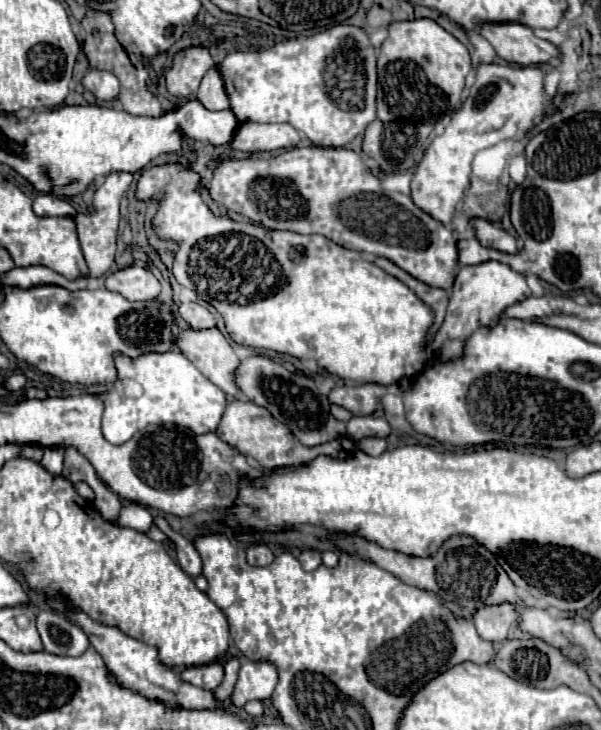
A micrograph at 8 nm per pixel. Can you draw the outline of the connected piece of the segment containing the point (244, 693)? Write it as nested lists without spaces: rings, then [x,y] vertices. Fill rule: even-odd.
[[[244,660],[232,692],[232,704],[242,708],[250,700],[268,700],[278,682],[276,668],[268,662]]]

